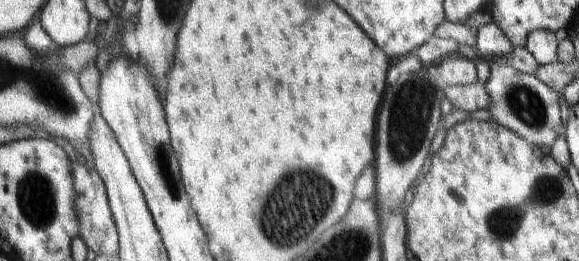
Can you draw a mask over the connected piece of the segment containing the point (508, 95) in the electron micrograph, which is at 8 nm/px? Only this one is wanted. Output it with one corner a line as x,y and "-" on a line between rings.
504,61
490,62
490,78
484,87
491,103
488,113
492,120
501,127
512,131
524,142
549,150
560,135
562,128
559,94
550,89
533,75
518,72

